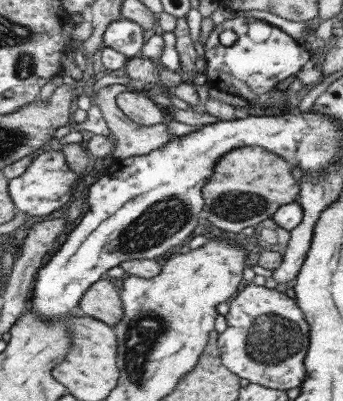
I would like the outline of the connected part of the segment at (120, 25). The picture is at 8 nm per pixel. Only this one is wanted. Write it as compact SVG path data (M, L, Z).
M120 16L103 32L102 45L114 49L127 59L135 57L143 45L143 29Z

